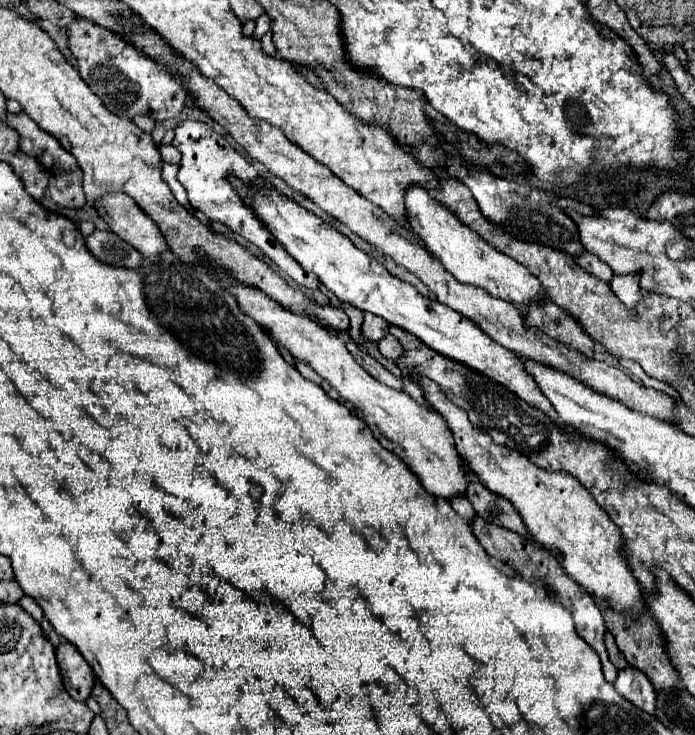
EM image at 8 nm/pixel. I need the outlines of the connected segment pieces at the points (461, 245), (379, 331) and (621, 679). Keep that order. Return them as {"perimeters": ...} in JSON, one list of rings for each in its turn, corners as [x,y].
{"perimeters":[[[[411,185],[407,189],[405,211],[409,229],[423,241],[429,253],[433,253],[457,281],[481,287],[493,297],[511,303],[529,303],[531,299],[543,299],[539,281],[525,267],[521,267],[517,261],[513,261],[505,253],[499,253],[493,245],[483,241],[477,233],[473,233],[473,229],[469,229],[455,213],[441,205],[421,185]]],[[[365,313],[365,321],[363,321],[363,327],[361,327],[363,335],[371,341],[379,341],[381,337],[385,337],[389,333],[389,323],[379,317],[379,315],[373,315],[373,313]]],[[[625,667],[619,671],[615,679],[615,689],[635,707],[647,711],[649,715],[655,713],[655,703],[657,703],[657,693],[647,679],[645,673],[641,673],[635,667]]]]}

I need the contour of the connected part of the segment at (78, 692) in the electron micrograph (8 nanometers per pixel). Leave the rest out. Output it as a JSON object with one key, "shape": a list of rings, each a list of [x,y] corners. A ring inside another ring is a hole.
{"shape":[[[61,643],[55,649],[55,653],[57,653],[63,687],[73,699],[85,701],[93,689],[93,679],[95,679],[93,669],[87,665],[87,661],[71,643]]]}

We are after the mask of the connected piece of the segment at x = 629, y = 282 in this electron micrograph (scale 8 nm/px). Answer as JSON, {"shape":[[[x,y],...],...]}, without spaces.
{"shape":[[[627,273],[627,275],[613,275],[611,279],[611,289],[613,293],[625,303],[625,307],[633,309],[637,303],[643,299],[643,291],[639,287],[639,275],[637,273]]]}

